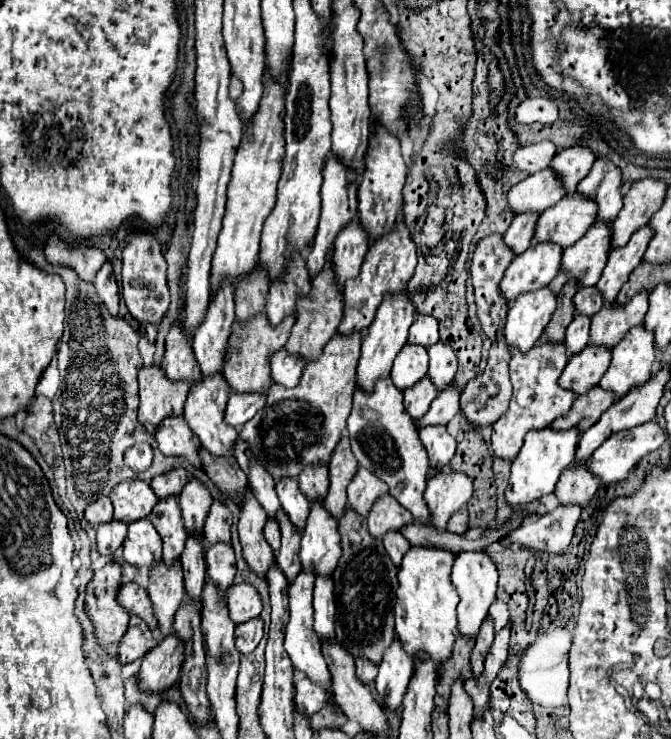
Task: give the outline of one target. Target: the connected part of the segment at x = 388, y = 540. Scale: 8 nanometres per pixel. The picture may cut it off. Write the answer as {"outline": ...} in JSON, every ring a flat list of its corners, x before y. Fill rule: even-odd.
{"outline":[[392,532,392,534,384,536,384,548,386,548,390,560,396,564,396,568,400,568,400,562,404,558,404,554,410,550,410,542,402,534]]}

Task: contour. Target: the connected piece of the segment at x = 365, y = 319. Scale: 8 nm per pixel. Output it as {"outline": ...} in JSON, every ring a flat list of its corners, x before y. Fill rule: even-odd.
{"outline":[[398,220,396,228,390,234,376,240,368,248,360,276,346,282,346,286,344,286,344,316,342,316,342,324,338,328,340,334,348,336,354,332,364,332,372,324,372,318,376,316,376,310,378,310,380,302,384,300,384,296,386,294,396,296,402,290,406,290,408,280,414,274,414,268,416,268,416,246,410,238,406,224,402,220]]}

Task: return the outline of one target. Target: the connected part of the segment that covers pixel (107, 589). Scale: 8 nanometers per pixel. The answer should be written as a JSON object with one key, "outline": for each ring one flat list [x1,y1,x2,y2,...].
{"outline":[[108,562,102,570,94,574,86,588,86,616,94,624,94,636,98,644,110,652,120,644,120,638,128,632,128,612,116,602,116,592,120,588,122,568]]}

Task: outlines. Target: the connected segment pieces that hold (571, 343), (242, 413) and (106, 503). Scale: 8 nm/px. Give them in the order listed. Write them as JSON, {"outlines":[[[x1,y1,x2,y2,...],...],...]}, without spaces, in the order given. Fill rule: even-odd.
{"outlines":[[[576,314,572,324,566,330,564,344,566,344,568,354,578,354,580,350,586,348,586,344,588,344,588,332,590,332,590,318]],[[232,394,226,406,224,422,240,430,264,404,266,398,260,398,258,394]],[[98,498,96,502,92,502,86,512,84,512,84,518,90,522,90,524,100,524,100,522,112,522,112,502,110,498]]]}

